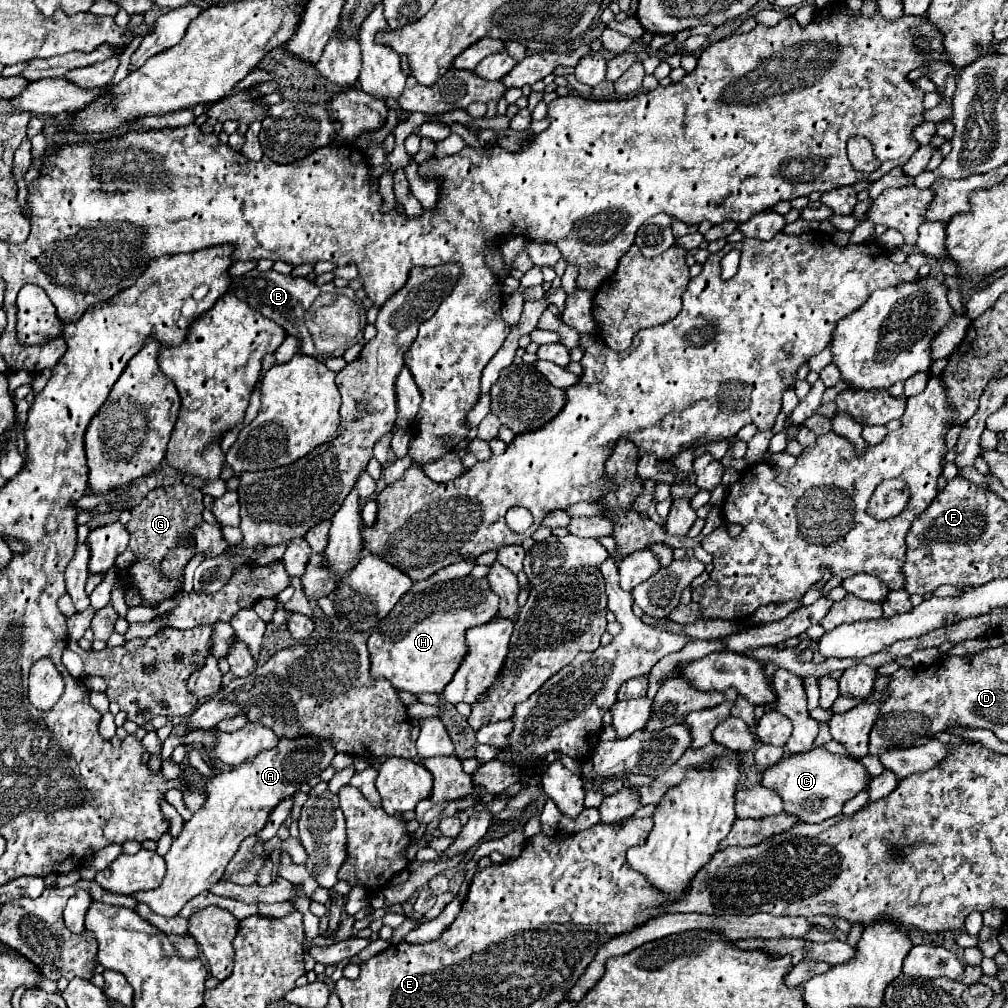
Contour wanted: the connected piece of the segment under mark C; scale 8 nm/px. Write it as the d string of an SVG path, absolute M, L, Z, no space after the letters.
M813 748L807 754L793 754L775 766L769 766L761 774L761 786L775 790L783 798L783 812L795 814L801 822L823 822L831 816L841 814L841 808L851 800L859 790L865 790L871 778L865 774L861 762L831 754L825 748Z

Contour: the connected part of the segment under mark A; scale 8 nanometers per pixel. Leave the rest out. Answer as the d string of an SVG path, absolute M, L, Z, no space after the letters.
M301 736L301 738L281 738L279 744L259 756L255 756L253 760L241 762L239 766L233 766L233 770L229 772L217 772L205 786L205 804L203 808L199 808L193 818L183 826L183 832L179 834L177 840L173 840L171 850L165 854L165 864L167 864L167 872L165 878L161 882L161 886L157 890L147 890L147 892L139 892L131 896L137 898L139 902L145 902L155 914L161 914L165 918L173 918L179 914L179 910L197 894L205 892L211 884L219 882L229 860L235 856L235 852L239 850L241 842L253 834L257 834L269 820L269 814L273 812L273 808L285 800L291 798L301 784L309 782L313 776L319 776L333 760L335 756L335 746L331 740L325 738L311 738L311 736Z

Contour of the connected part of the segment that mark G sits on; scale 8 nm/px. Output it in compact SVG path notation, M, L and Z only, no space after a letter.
M165 486L151 490L133 510L133 518L127 524L127 530L131 534L127 550L117 558L117 570L123 580L123 584L137 584L141 590L141 596L149 602L163 602L171 598L177 588L183 584L183 580L167 580L159 576L159 564L165 558L165 554L173 548L177 548L181 538L187 538L189 530L203 524L201 512L203 512L203 494L199 488L193 486Z

